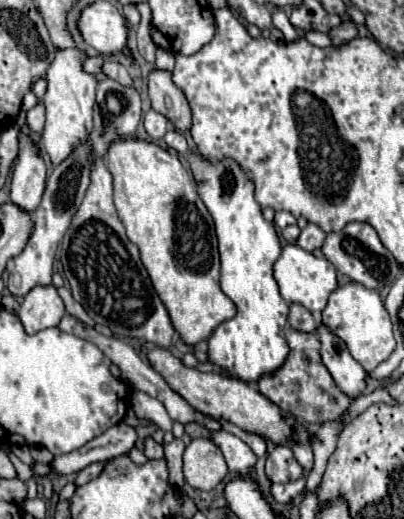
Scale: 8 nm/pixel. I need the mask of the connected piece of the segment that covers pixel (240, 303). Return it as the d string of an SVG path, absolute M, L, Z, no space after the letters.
M195 152L189 154L189 166L199 196L215 222L221 256L221 290L237 306L235 318L221 322L213 330L209 338L209 362L229 372L229 376L257 382L263 374L277 370L289 354L285 342L289 306L281 298L273 278L273 264L281 254L281 242L275 224L263 218L263 210L253 196L253 180L249 180L245 170L233 158L211 162Z

